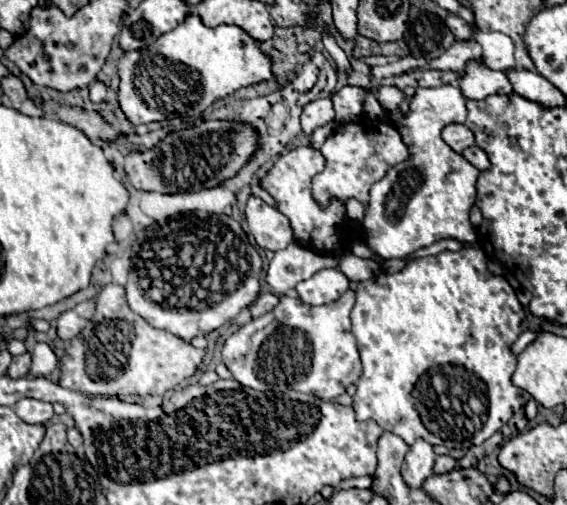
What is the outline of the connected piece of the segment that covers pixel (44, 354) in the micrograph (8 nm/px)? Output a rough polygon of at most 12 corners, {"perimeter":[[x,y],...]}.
{"perimeter":[[48,343],[32,351],[32,375],[49,375],[58,358]]}

